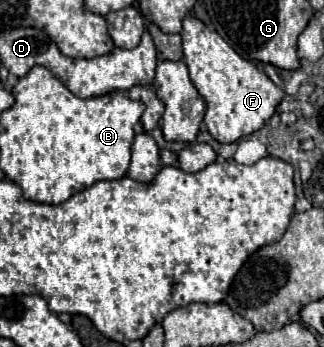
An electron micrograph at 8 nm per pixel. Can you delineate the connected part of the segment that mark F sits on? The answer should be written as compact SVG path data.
M194 16L182 20L182 46L184 62L188 64L190 78L206 100L204 124L208 132L222 144L238 142L244 136L260 130L274 114L282 100L282 88L278 88L251 60L244 60L216 30L210 30Z

